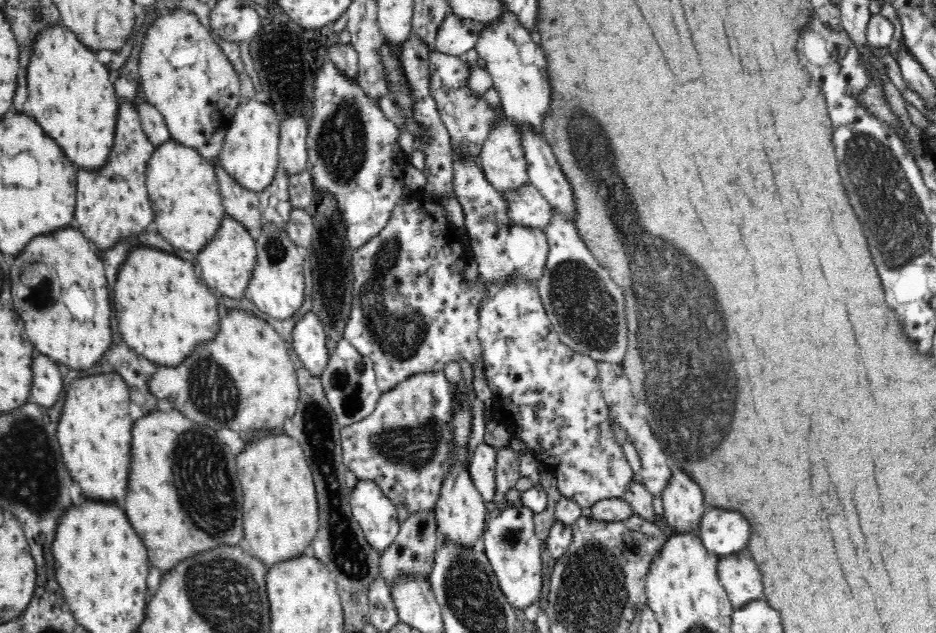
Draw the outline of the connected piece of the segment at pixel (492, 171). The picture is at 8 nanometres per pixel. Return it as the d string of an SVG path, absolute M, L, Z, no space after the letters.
M488 88L485 99L488 103L498 108L505 118L500 127L490 132L489 139L482 146L481 164L479 166L494 189L502 193L508 193L512 190L519 192L531 184L528 176L528 165L526 164L526 151L524 151L524 145L522 145L522 135L507 120L506 114L501 108L501 100L496 88Z

